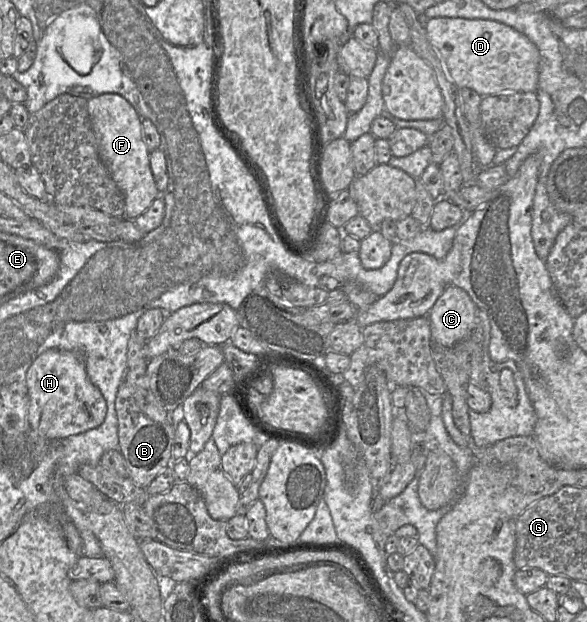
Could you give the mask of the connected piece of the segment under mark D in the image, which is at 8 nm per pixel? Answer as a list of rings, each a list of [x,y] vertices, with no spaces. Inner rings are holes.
[[[460,17],[429,18],[424,23],[427,36],[440,54],[449,81],[475,90],[481,96],[506,92],[535,92],[538,86],[540,54],[536,45],[524,34],[503,23],[485,19]]]

